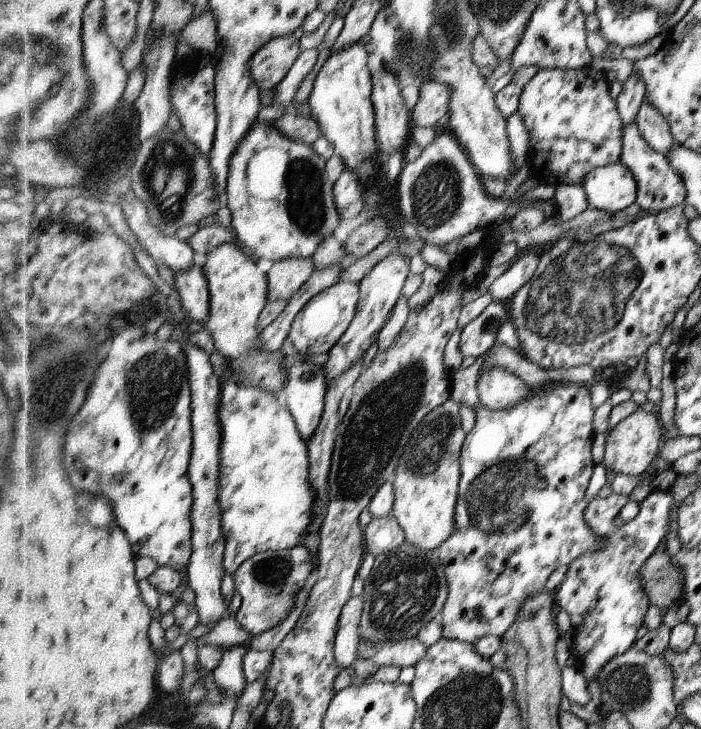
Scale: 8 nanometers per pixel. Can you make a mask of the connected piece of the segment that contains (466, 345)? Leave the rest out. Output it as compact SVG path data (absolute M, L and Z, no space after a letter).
M492 301L480 316L471 320L462 329L458 348L463 358L478 358L486 353L496 342L498 329L511 320L507 304Z

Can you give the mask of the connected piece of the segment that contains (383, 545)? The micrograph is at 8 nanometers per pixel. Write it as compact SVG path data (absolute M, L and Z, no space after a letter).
M394 513L380 518L373 518L364 530L369 553L378 556L388 552L405 542L403 530L400 528Z

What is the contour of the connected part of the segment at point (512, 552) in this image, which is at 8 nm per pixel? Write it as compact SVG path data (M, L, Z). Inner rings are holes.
M556 382L552 386L546 386L534 392L535 394L528 400L522 401L511 409L493 411L480 404L479 409L475 411L475 426L468 432L468 444L464 444L464 480L459 482L460 504L456 503L455 508L456 532L452 532L452 536L449 536L447 542L441 544L437 550L440 564L445 568L448 583L447 599L438 618L443 628L443 636L447 639L474 645L478 639L490 635L501 638L518 618L523 604L531 599L532 595L539 595L546 591L546 581L556 568L562 564L570 564L586 553L600 550L605 545L606 540L598 537L595 530L587 524L584 512L584 508L588 506L588 502L584 500L584 494L594 470L594 462L590 454L592 450L590 442L594 438L594 428L592 428L594 406L590 402L590 392L581 383L571 382Z

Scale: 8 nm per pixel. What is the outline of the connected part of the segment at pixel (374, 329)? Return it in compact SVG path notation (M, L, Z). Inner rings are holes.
M393 252L374 266L370 273L365 275L359 282L359 302L355 318L351 320L346 334L342 336L338 343L328 352L328 360L323 364L325 383L328 387L335 380L342 376L352 365L360 363L364 358L364 353L378 338L380 330L387 322L390 312L402 292L404 280L408 276L408 262L402 258L398 252Z

